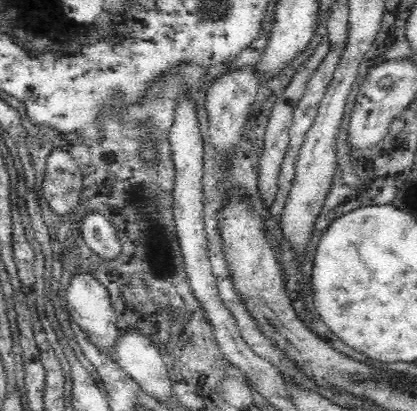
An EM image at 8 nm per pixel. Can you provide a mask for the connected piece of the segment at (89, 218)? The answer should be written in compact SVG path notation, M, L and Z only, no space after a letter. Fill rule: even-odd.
M92 213L84 217L82 233L86 245L104 261L116 261L120 255L120 243L116 237L116 229L104 215Z

